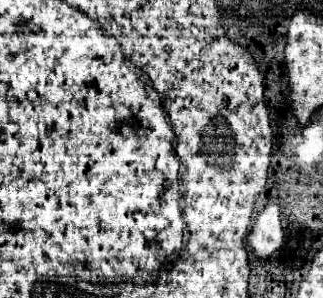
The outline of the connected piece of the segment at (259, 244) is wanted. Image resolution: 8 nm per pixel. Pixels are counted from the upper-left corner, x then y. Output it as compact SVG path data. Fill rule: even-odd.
M267 196L253 228L247 238L249 248L257 258L269 258L277 248L281 248L285 238L285 230L281 226L281 210L279 200Z

